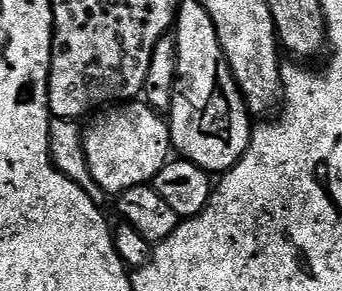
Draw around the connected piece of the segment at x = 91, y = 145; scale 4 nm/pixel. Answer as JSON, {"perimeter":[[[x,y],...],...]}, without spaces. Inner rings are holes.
{"perimeter":[[[123,102],[118,106],[108,107],[100,111],[91,122],[91,125],[86,125],[83,134],[83,149],[85,158],[89,162],[89,174],[93,174],[97,186],[101,186],[104,194],[111,194],[111,192],[118,194],[133,186],[151,184],[155,175],[169,163],[173,145],[168,121],[160,113],[153,111],[146,102]]]}

